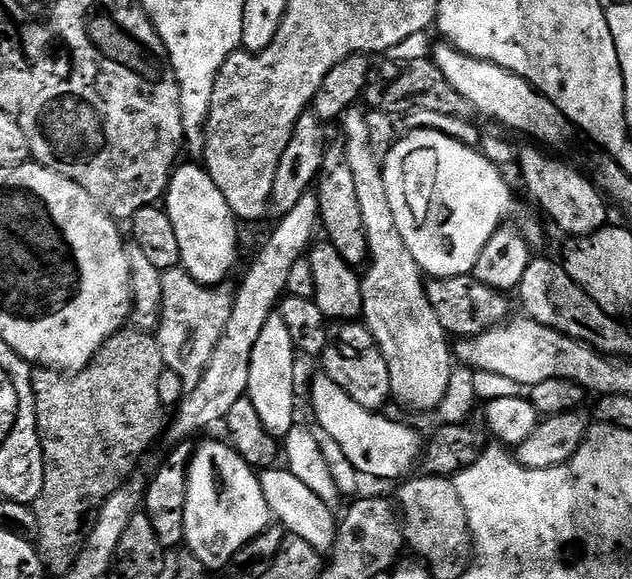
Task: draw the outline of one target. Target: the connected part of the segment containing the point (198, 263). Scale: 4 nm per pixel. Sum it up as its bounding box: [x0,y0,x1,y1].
[165,164,239,287]

